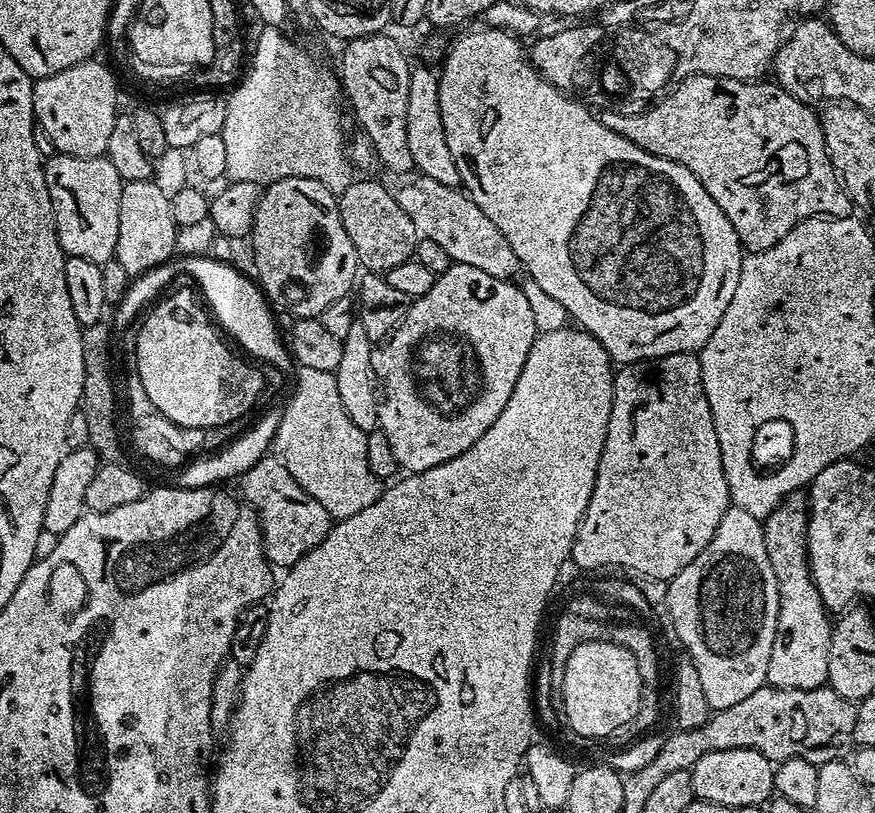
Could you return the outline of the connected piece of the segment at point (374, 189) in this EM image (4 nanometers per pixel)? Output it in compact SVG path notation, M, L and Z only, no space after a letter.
M356 178L338 198L338 203L342 226L346 226L350 242L354 242L361 269L372 274L386 274L394 270L394 266L402 266L402 262L413 259L418 239L414 222L410 222L410 214L398 206L395 195L389 189L387 192L376 180Z

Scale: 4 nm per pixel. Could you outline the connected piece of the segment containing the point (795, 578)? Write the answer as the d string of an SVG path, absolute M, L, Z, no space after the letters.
M803 491L790 493L762 523L766 538L766 558L770 558L770 566L774 569L774 578L778 582L778 626L774 634L774 650L770 650L768 684L774 688L798 690L823 688L828 683L828 655L833 621L829 609L824 607L818 594L818 586L812 580L812 571L808 565L807 495Z

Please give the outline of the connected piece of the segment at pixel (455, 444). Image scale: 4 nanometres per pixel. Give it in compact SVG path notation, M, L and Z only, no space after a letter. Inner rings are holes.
M453 262L426 294L416 296L409 303L404 321L372 353L372 370L382 389L378 428L386 434L397 465L408 474L421 472L470 450L506 410L506 402L514 394L514 382L526 366L526 354L530 354L537 335L533 311L521 285L494 278L478 266Z

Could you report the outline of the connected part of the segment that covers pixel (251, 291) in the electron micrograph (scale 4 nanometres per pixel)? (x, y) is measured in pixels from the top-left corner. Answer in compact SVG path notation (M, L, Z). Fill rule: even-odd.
M198 255L173 258L156 268L152 268L137 277L128 287L127 293L120 304L114 309L115 329L124 328L131 324L138 312L155 301L164 289L178 274L188 274L199 284L204 296L203 299L213 314L219 327L231 336L245 349L247 355L254 355L282 372L291 373L294 361L283 335L276 326L272 316L273 309L260 286L249 276L246 277L230 265L212 259L212 256ZM231 335L231 336L230 336ZM250 353L250 354L249 354ZM292 368L292 369L291 369Z

